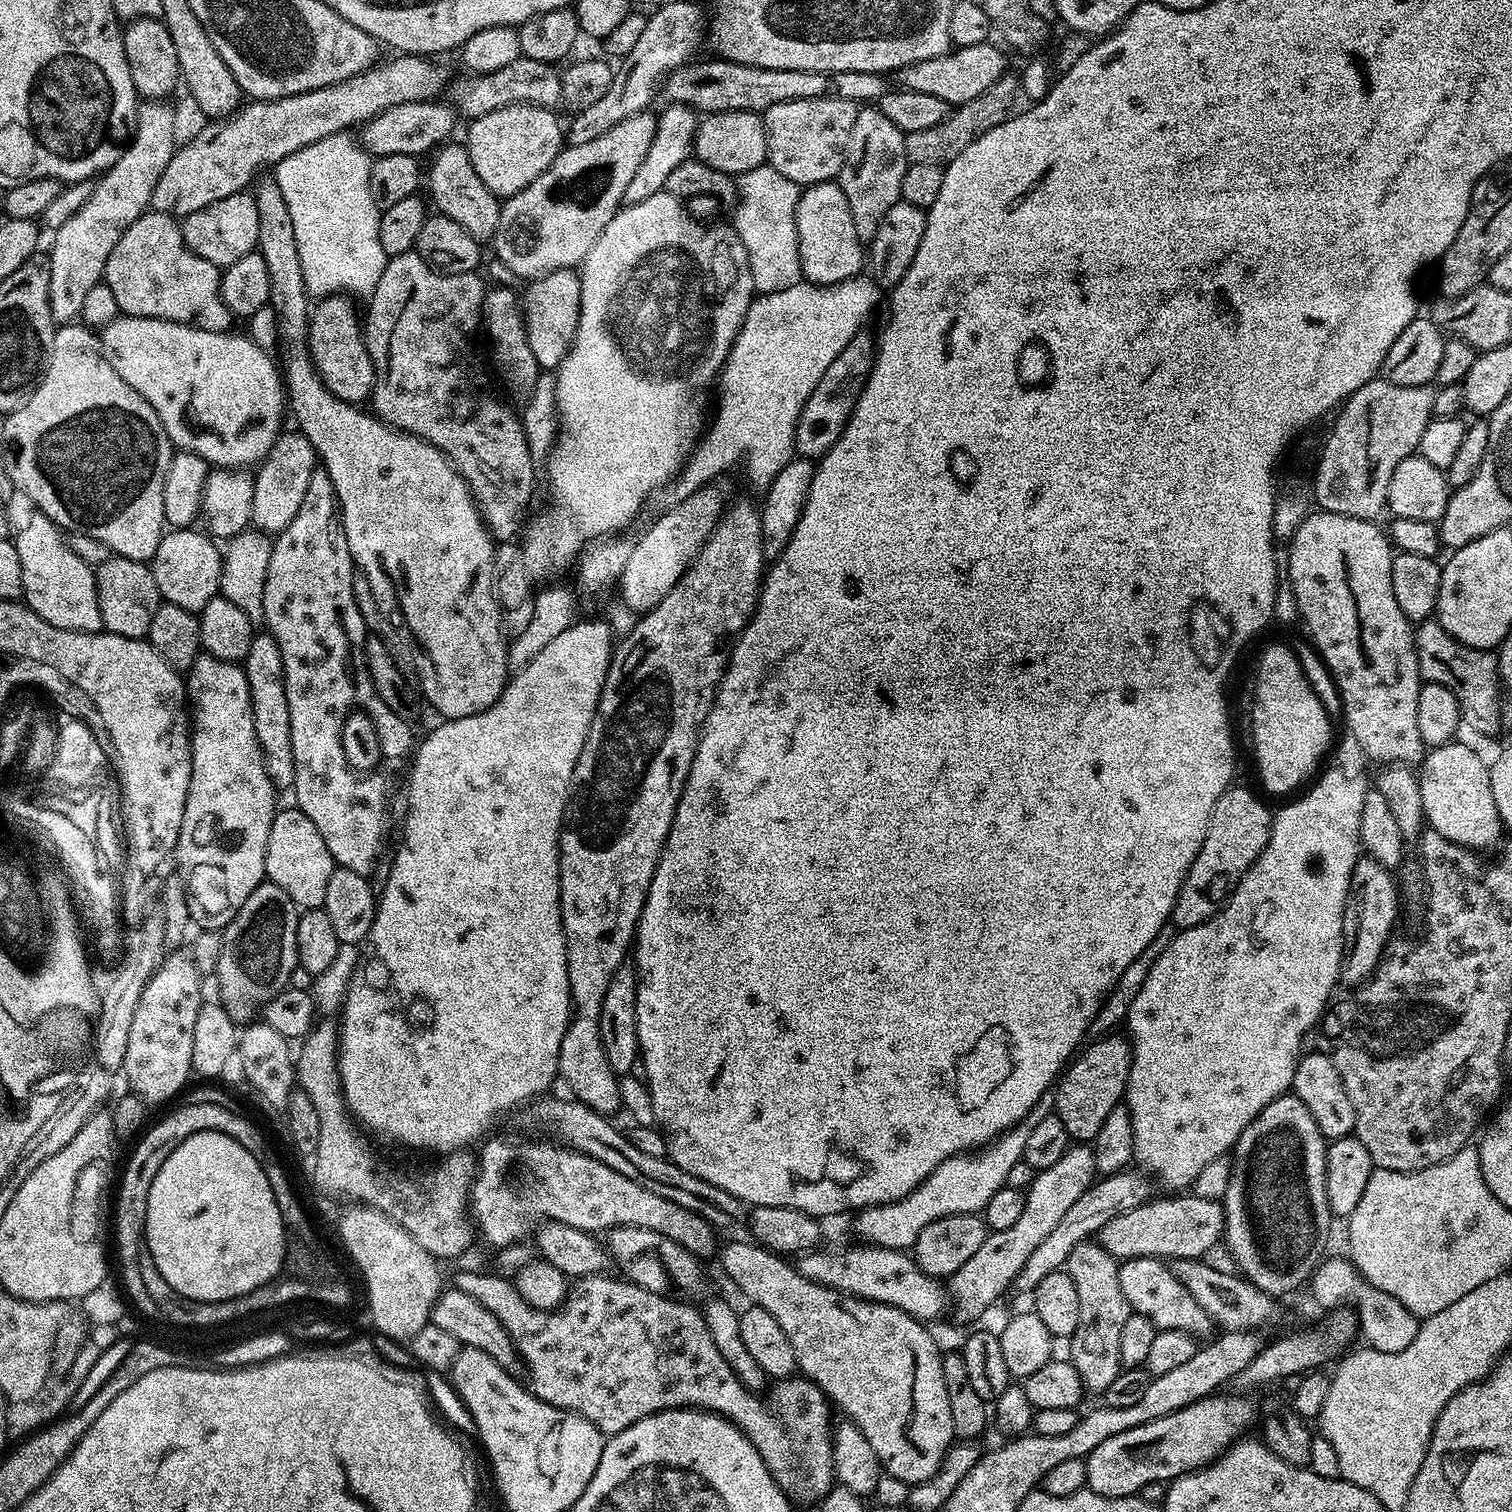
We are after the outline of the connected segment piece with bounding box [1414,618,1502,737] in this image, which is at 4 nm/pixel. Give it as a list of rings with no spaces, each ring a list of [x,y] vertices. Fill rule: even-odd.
[[[1436,618],[1417,623],[1414,635],[1421,681],[1446,686],[1446,690],[1450,690],[1458,702],[1460,719],[1473,725],[1481,735],[1495,737],[1500,732],[1502,705],[1497,653],[1486,648],[1471,648],[1469,644],[1455,640]]]

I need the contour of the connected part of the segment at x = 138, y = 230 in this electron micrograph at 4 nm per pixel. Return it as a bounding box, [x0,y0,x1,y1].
[103,210,234,332]

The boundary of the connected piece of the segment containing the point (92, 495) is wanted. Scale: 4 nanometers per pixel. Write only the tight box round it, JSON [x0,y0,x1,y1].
[2,322,174,561]

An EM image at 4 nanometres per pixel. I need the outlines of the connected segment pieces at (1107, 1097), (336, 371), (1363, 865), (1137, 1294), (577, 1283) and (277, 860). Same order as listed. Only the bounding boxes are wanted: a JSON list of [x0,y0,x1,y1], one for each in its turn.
[[1054,1034,1132,1141],[308,295,376,406],[1340,855,1400,986],[1118,1258,1214,1337],[454,1270,836,1502],[265,806,334,909]]

